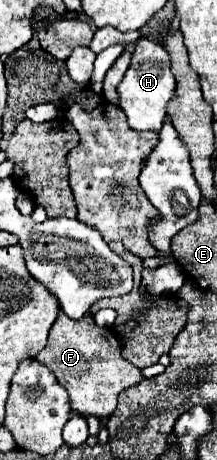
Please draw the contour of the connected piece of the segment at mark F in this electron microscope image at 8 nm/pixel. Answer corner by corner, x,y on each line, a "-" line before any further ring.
60,310
56,322
50,328
48,344
36,354
36,360
56,374
58,382
70,396
72,410
82,416
92,414
96,418
108,418
116,408
118,394
144,380
140,370
122,358
118,336
110,328
96,326
90,314
80,320
70,320

